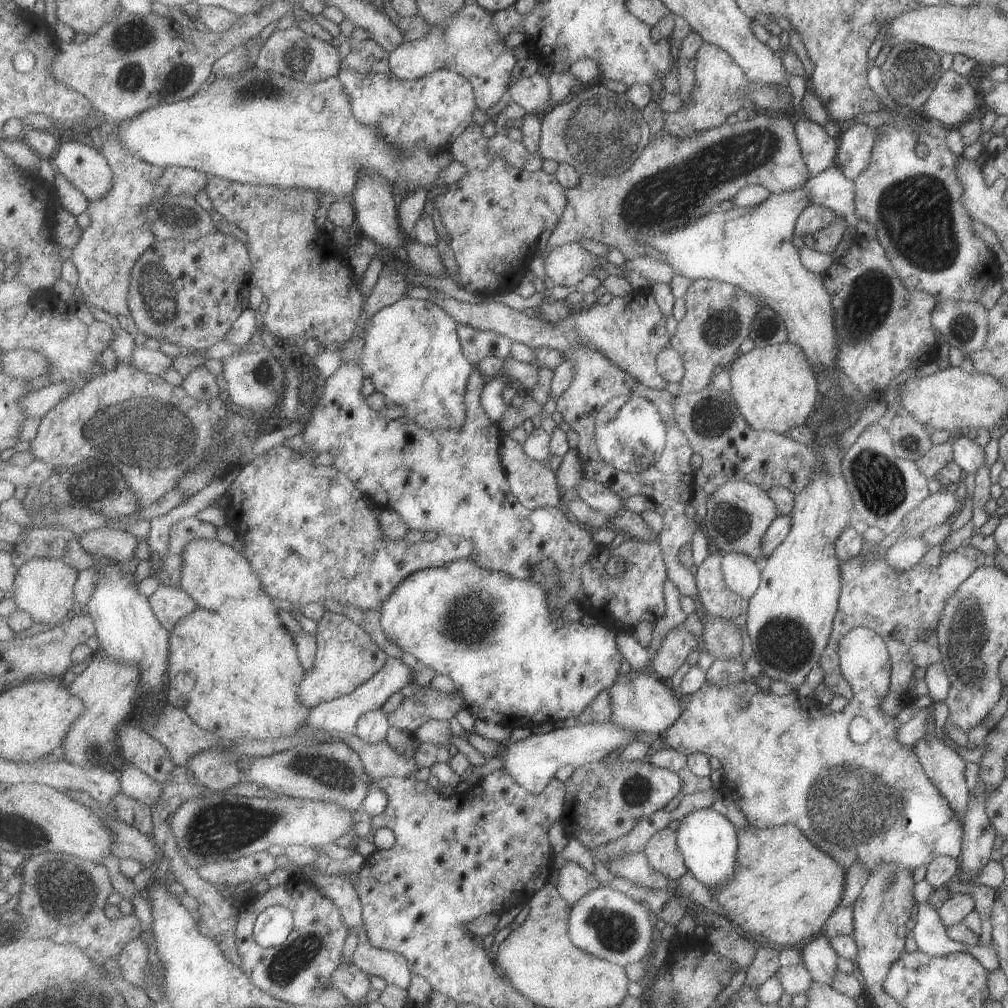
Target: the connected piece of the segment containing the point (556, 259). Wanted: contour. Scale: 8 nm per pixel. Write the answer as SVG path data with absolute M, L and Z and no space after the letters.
M579 243L568 244L554 249L553 252L546 253L545 263L547 276L554 280L558 286L562 287L576 287L586 276L595 274L595 268L601 268L596 256L587 252Z

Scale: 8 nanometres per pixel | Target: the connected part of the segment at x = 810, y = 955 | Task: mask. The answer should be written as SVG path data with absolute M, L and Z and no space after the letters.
M822 932L811 938L799 950L802 963L808 968L814 982L819 986L831 987L837 974L839 957L831 946L830 937Z

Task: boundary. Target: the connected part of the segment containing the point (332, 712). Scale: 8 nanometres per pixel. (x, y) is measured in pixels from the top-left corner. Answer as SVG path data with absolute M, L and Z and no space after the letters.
M391 656L391 658L388 658L388 662L386 662L386 667L372 681L358 688L358 691L313 708L309 722L296 736L313 736L316 731L326 731L327 734L328 732L339 731L358 735L361 717L368 712L382 709L394 694L402 691L402 688L408 686L412 680L414 680L414 670L406 662Z

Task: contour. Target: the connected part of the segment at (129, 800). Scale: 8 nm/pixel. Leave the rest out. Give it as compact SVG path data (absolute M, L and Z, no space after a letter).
M125 792L116 796L113 806L118 810L122 821L138 828L143 834L155 834L153 806L145 804Z

